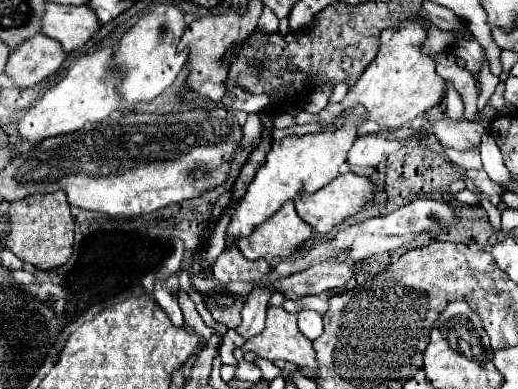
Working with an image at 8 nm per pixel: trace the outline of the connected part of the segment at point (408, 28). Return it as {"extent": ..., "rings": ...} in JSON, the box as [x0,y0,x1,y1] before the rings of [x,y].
{"extent":[296,21,444,127],"rings":[[[402,21],[396,29],[384,29],[380,35],[378,57],[364,69],[360,79],[348,89],[346,97],[340,103],[328,103],[318,115],[298,113],[296,123],[332,123],[336,117],[344,115],[348,109],[362,105],[366,109],[366,119],[376,121],[380,127],[402,127],[412,121],[418,113],[428,111],[432,105],[442,101],[444,79],[434,71],[434,59],[424,55],[420,45],[426,39],[426,29],[416,21]]]}

